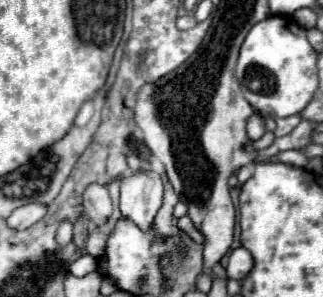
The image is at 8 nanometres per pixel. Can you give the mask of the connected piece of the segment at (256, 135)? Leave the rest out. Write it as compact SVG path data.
M254 113L254 115L248 119L248 137L250 137L252 141L256 141L256 139L260 139L264 133L266 133L264 119L262 119L258 113Z

